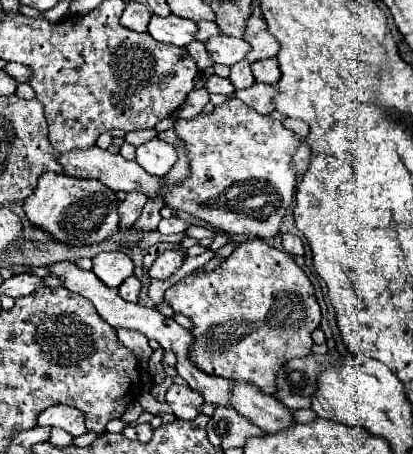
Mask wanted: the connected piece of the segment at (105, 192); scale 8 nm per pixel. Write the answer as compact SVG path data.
M45 172L33 192L23 200L23 212L31 226L41 228L57 238L57 242L69 246L87 246L109 240L119 230L117 224L117 196L98 180L85 182L65 174Z

